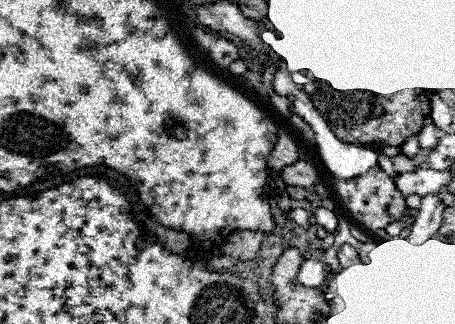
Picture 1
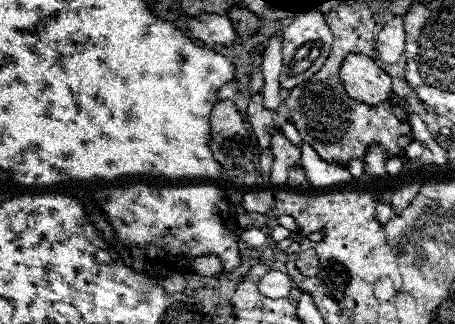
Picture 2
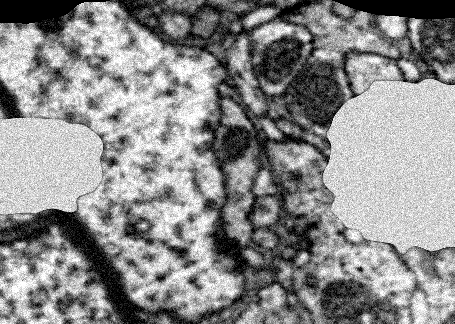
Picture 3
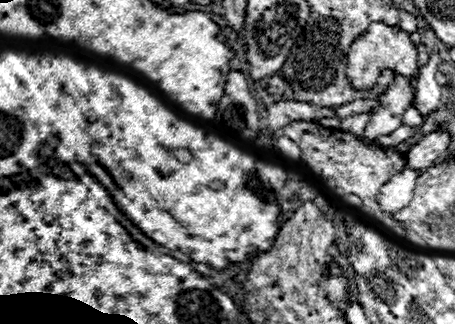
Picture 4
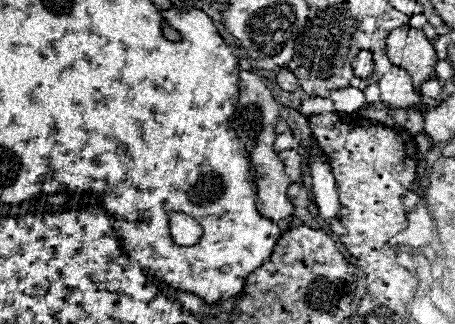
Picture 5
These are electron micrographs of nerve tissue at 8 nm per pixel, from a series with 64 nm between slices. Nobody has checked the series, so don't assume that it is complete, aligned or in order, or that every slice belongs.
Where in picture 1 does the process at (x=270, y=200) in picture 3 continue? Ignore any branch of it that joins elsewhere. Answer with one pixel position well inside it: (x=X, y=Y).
(x=303, y=175)

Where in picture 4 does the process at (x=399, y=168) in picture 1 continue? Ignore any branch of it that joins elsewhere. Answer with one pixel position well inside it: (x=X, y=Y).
(x=398, y=97)

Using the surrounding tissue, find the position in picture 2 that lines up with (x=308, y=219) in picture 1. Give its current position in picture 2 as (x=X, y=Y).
(x=265, y=241)

